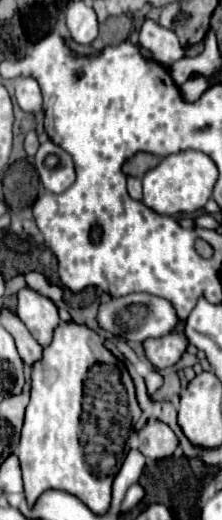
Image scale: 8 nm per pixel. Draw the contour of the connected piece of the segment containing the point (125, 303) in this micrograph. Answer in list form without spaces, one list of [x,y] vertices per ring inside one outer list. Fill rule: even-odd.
[[[133,293],[125,297],[115,297],[107,303],[99,305],[97,323],[101,329],[113,333],[115,337],[125,337],[127,341],[145,341],[149,337],[161,337],[177,325],[177,315],[173,311],[173,305],[161,297],[149,295],[149,293]]]

